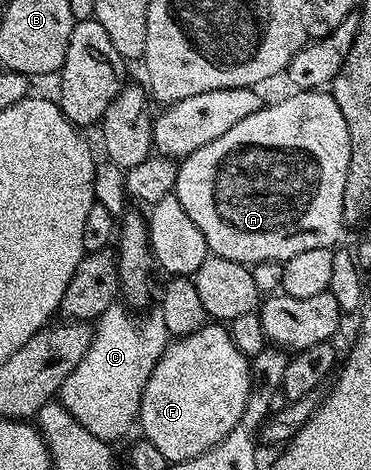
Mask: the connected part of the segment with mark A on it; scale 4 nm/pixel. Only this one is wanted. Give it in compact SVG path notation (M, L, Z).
M322 89L319 91L297 91L295 97L297 99L281 99L274 107L269 105L262 105L257 110L256 115L247 117L239 125L227 129L227 133L223 133L223 137L219 137L215 141L211 141L209 147L203 149L195 149L193 155L189 155L177 168L177 185L175 194L180 203L185 204L187 209L187 217L191 217L195 221L195 225L201 227L203 237L209 242L210 252L216 253L219 257L227 257L228 259L240 259L242 261L256 261L259 259L280 259L282 261L295 257L295 253L303 253L303 249L323 249L333 245L337 239L337 227L344 228L346 226L345 218L343 217L343 185L345 184L345 164L351 161L351 141L347 138L345 133L345 122L343 121L343 113L335 105L335 97L330 94L328 90Z

